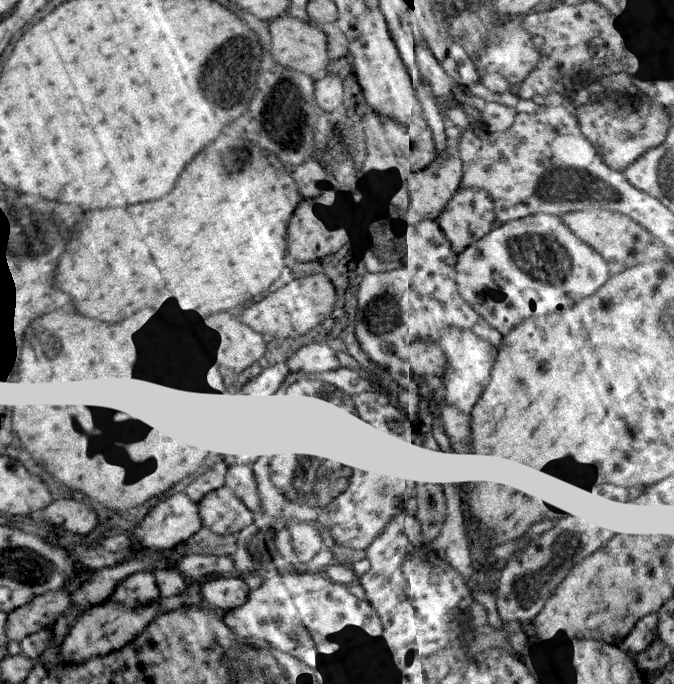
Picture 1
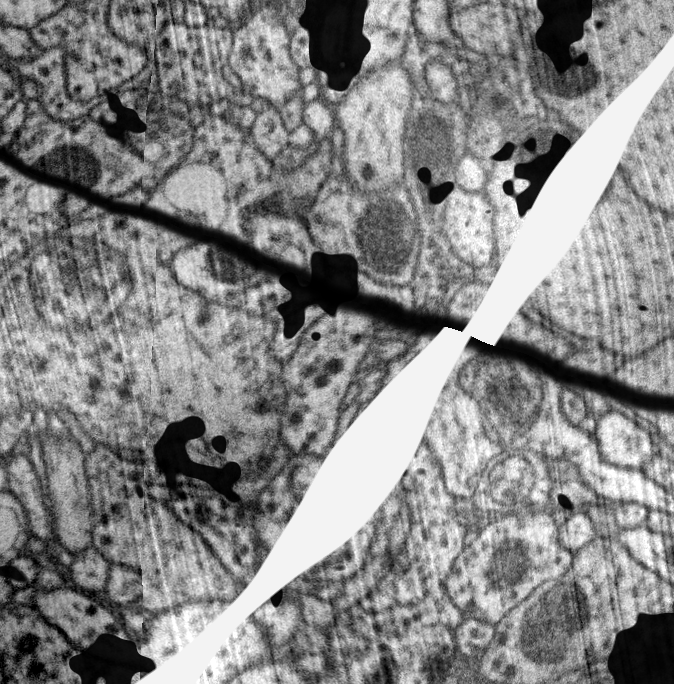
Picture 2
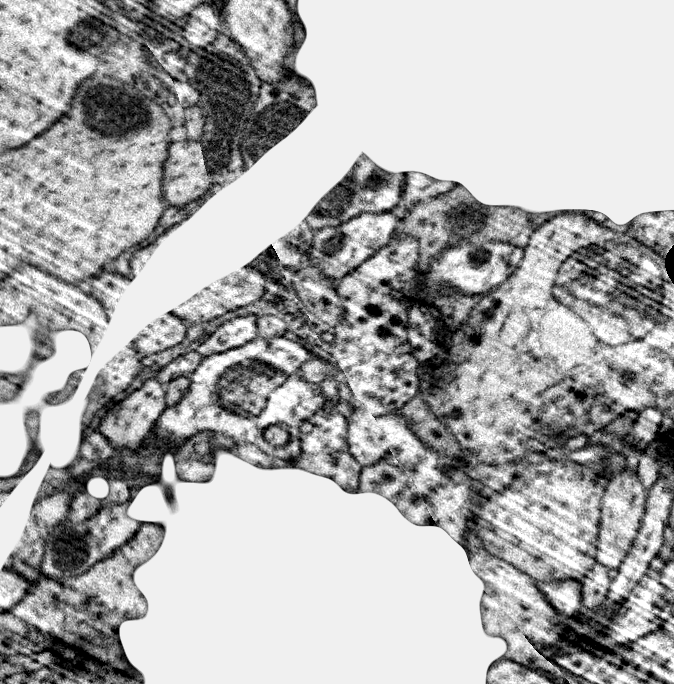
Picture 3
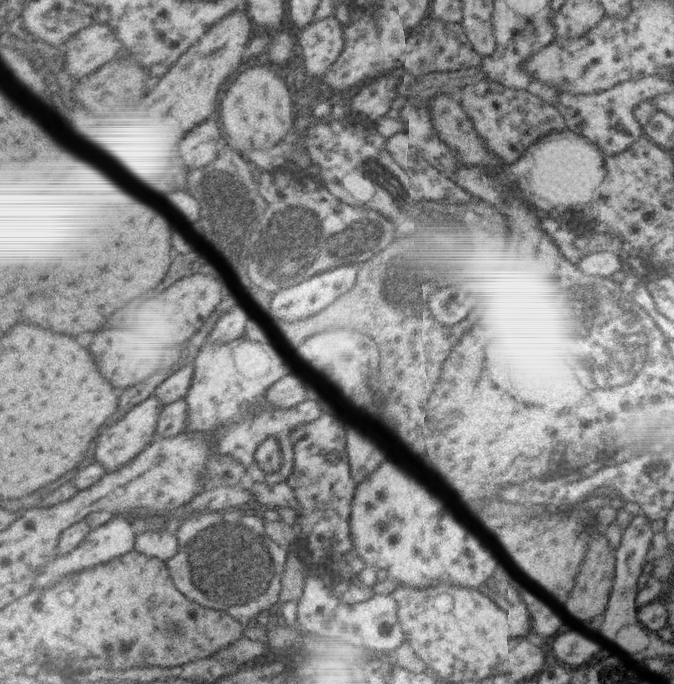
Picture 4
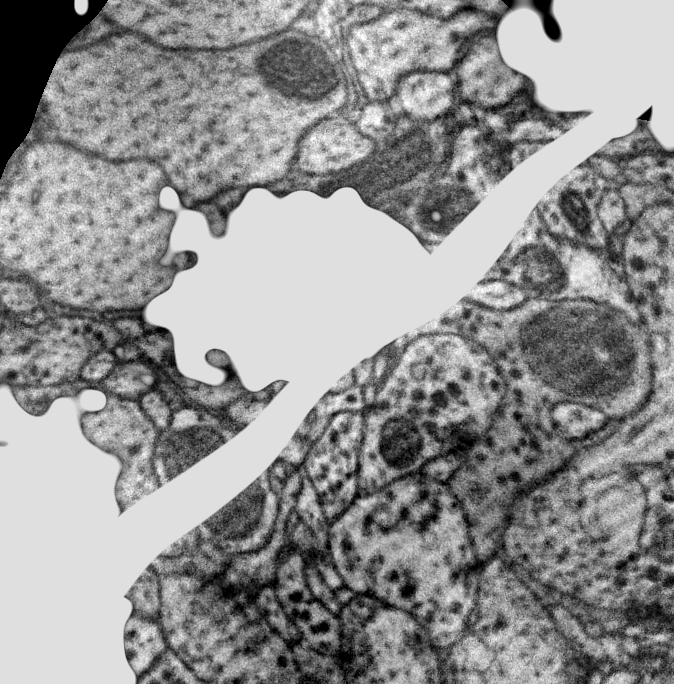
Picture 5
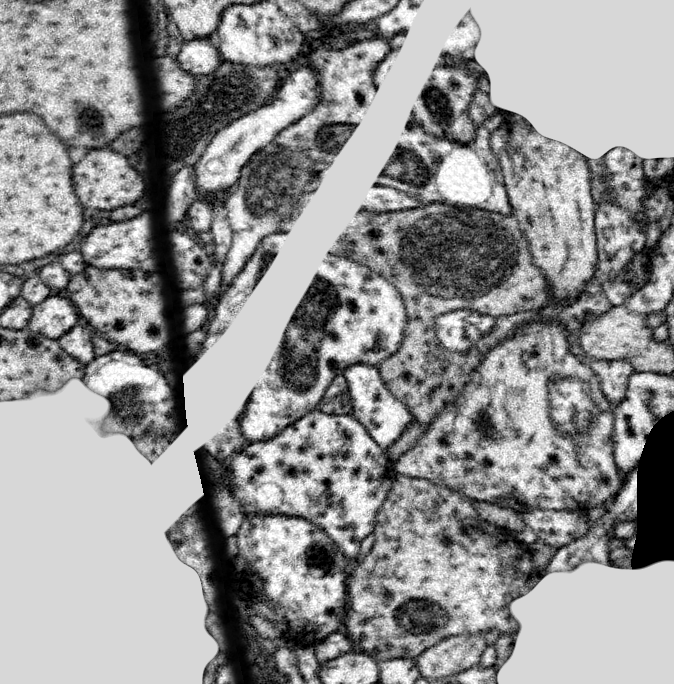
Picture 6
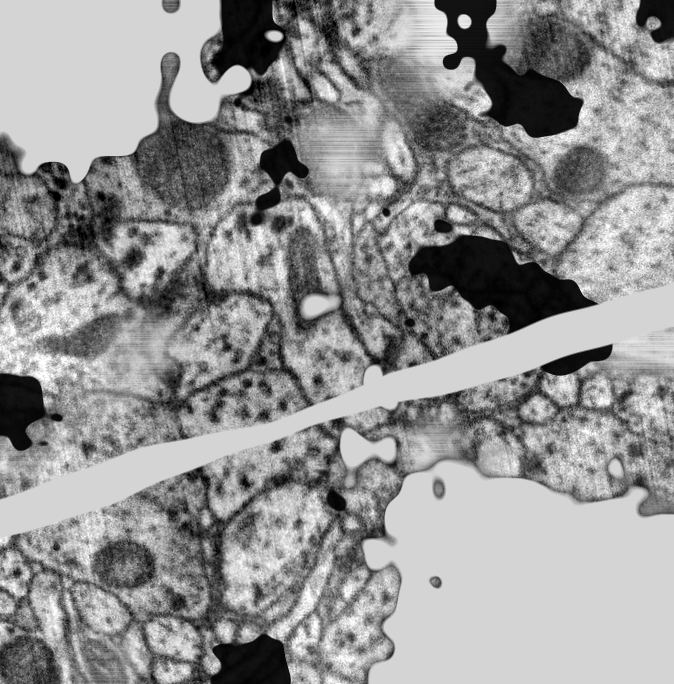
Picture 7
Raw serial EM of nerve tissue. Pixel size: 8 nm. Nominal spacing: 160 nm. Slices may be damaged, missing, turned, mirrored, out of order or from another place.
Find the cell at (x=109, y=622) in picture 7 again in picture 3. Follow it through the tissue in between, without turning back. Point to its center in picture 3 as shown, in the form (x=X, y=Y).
(x=625, y=498)

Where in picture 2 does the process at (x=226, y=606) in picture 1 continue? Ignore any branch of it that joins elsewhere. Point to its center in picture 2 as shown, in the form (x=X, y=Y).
(x=576, y=530)

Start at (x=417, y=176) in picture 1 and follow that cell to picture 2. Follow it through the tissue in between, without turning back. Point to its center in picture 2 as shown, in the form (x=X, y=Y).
(x=377, y=235)

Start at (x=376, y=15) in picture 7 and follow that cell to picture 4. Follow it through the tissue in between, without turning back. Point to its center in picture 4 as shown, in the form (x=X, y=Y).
(x=198, y=149)

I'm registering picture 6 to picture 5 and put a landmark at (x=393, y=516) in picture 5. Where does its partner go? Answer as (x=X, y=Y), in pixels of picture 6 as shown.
(x=295, y=447)

